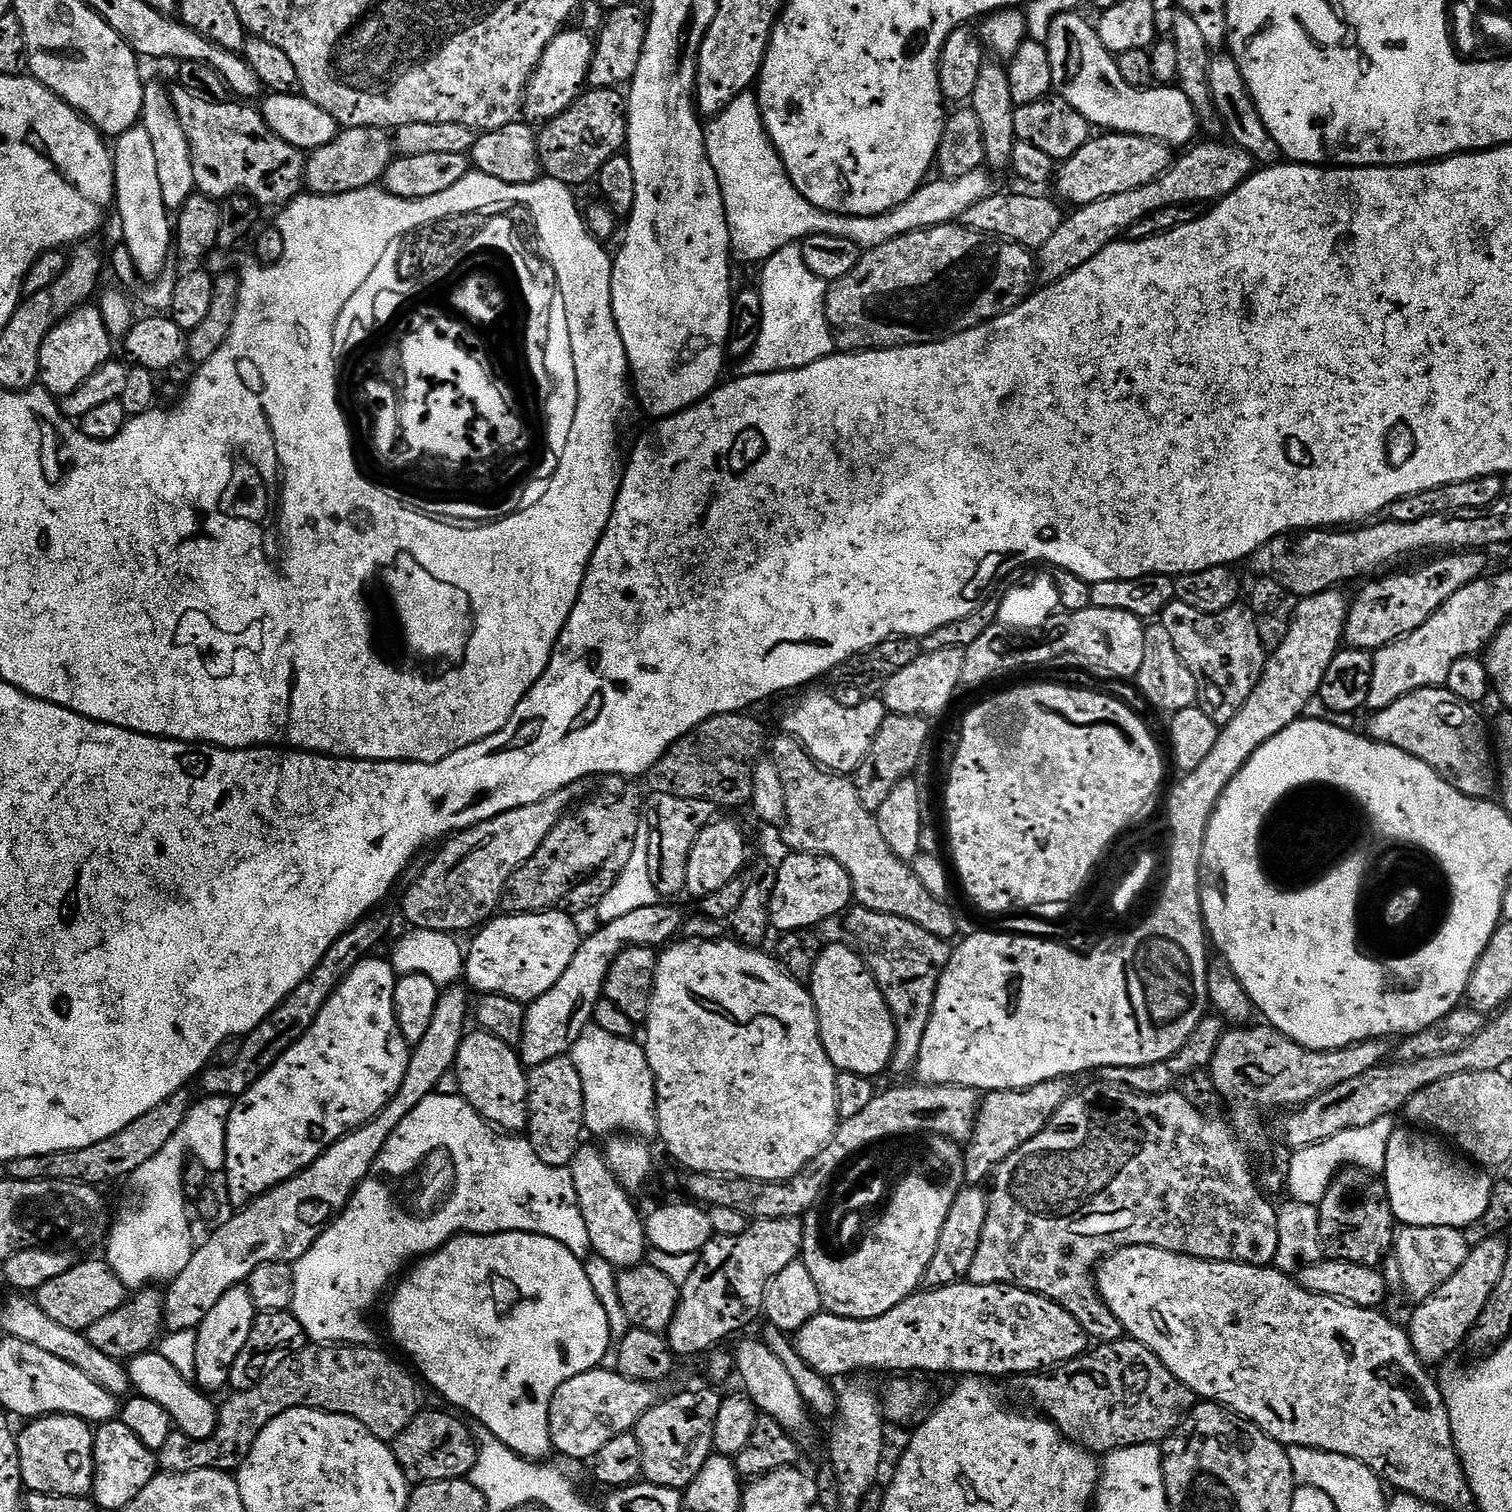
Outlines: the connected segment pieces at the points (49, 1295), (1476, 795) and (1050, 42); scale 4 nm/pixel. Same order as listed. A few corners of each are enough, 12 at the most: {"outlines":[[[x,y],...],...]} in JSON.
{"outlines":[[[103,1259],[73,1263],[34,1299],[58,1326],[84,1332],[126,1303]],[[1446,686],[1371,713],[1367,735],[1475,800],[1498,788],[1488,728]],[[1080,14],[1056,16],[1046,47],[1055,95],[1089,125],[1193,143],[1182,94],[1122,82]]]}

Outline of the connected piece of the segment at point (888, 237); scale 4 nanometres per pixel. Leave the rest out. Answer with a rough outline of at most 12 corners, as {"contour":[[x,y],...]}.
{"contour":[[734,98],[704,145],[735,259],[810,236],[862,250],[959,221],[987,171],[933,179],[882,216],[821,212],[789,178],[759,99]]}

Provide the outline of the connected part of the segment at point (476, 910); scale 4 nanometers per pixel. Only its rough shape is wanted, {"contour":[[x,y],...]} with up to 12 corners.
{"contour":[[580,780],[453,835],[404,896],[414,928],[471,933],[587,797]]}

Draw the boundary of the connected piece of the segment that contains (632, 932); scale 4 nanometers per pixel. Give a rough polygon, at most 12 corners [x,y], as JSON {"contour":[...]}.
{"contour":[[657,902],[581,939],[566,974],[527,1005],[525,1069],[571,1053],[630,947],[681,931]]}

